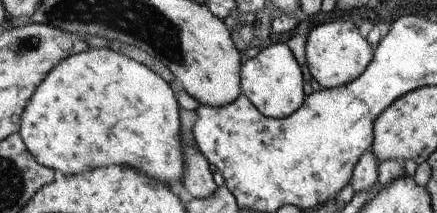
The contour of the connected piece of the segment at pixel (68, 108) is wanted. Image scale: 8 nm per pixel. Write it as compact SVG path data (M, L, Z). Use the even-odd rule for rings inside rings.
M90 48L62 60L32 96L19 134L43 166L74 175L108 164L128 164L166 186L182 182L180 108L166 80L150 67L112 51Z

